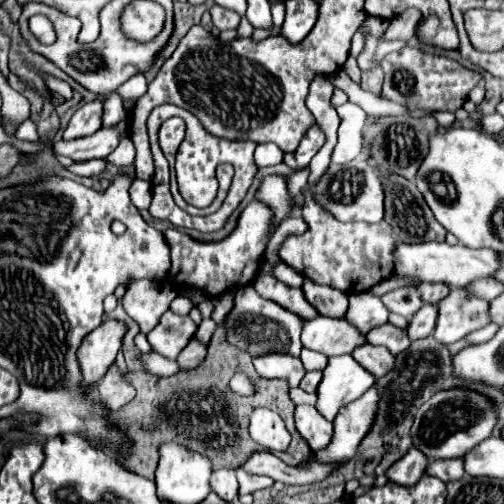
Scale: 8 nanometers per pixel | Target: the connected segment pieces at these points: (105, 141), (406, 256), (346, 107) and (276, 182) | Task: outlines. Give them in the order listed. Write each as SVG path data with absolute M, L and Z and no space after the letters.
M127 120L119 122L111 128L101 128L93 136L79 138L79 140L59 140L53 144L53 152L57 156L69 156L75 162L91 160L91 158L107 158L119 144L123 130L129 130Z
M399 242L395 248L395 272L401 276L417 276L427 282L443 282L449 286L465 286L475 278L487 278L499 270L497 254L489 248L471 250L467 246L449 246L447 242L421 242L421 244L403 244Z
M345 102L337 106L337 114L341 118L339 126L339 140L331 154L333 164L347 164L361 152L361 130L365 124L365 110L359 104Z
M273 174L273 176L265 176L255 200L265 202L267 208L273 210L273 220L271 220L271 228L267 234L267 240L275 234L277 224L285 218L289 218L295 210L303 208L303 192L299 196L291 196L289 188L287 188L287 176L283 174Z

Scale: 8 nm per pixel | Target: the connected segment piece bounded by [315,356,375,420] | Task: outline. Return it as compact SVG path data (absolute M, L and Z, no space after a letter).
M331 356L327 368L323 368L323 378L317 388L315 408L327 418L333 420L337 410L355 398L363 396L375 378L365 372L351 356Z

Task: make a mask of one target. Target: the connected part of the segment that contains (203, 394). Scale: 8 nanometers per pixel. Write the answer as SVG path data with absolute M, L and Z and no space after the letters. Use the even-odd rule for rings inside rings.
M223 326L215 330L207 348L207 358L203 360L203 364L199 364L199 368L187 372L181 370L169 378L157 378L147 372L127 372L125 380L135 386L137 396L121 410L109 410L107 422L119 424L119 428L123 428L123 432L127 432L131 440L135 440L135 452L131 452L131 464L127 464L127 470L149 480L153 480L153 472L157 468L159 446L161 442L169 440L207 456L213 470L239 468L239 464L243 464L253 452L259 450L259 446L251 440L247 432L249 414L259 406L277 412L283 418L287 430L291 432L289 448L277 454L285 464L295 466L307 458L307 452L311 452L311 448L307 448L307 442L299 436L293 424L295 404L289 400L287 394L289 384L285 380L265 380L255 376L251 356L227 344ZM235 372L243 372L249 376L255 386L255 392L251 396L239 396L229 388L229 378Z

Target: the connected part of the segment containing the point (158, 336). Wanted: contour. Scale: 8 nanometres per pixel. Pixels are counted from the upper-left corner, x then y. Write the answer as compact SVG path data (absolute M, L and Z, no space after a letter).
M165 312L159 324L147 334L147 340L153 352L175 360L177 354L185 348L185 344L193 338L197 324L189 316L177 316L173 312Z

